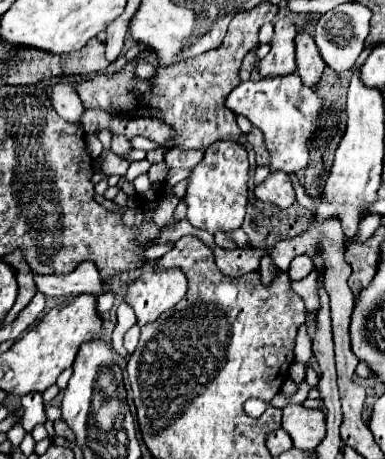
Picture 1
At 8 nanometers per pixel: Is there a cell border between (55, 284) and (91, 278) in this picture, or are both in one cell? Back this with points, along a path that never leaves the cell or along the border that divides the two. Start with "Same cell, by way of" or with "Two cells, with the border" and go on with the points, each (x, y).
Same cell, by way of (90, 278)

